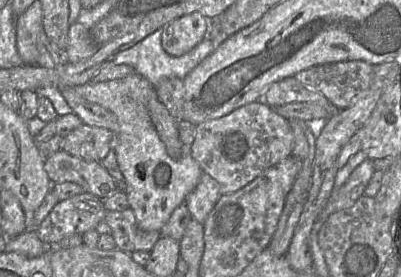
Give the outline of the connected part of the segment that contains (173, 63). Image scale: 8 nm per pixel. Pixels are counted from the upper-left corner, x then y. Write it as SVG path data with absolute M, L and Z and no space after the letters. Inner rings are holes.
M159 28L130 48L119 51L113 56L112 60L116 64L132 66L135 72L143 76L155 87L165 77L174 76L184 79L188 73L196 68L215 49L209 36L205 36L199 44L186 54L182 56L171 56L162 46L162 28Z

